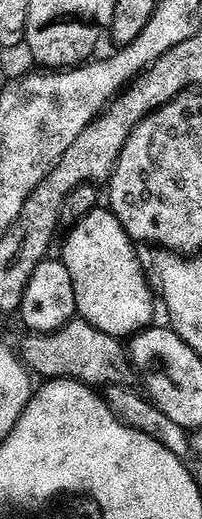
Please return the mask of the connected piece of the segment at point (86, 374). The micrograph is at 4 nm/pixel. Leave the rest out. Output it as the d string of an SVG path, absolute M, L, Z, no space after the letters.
M74 320L53 334L29 336L25 347L20 347L19 354L26 367L34 375L42 374L42 379L71 378L90 388L102 388L101 386L121 388L125 386L124 382L135 374L130 355L126 347L124 350L121 346L124 346L122 339L113 338L107 332L99 332L99 328L84 320Z

